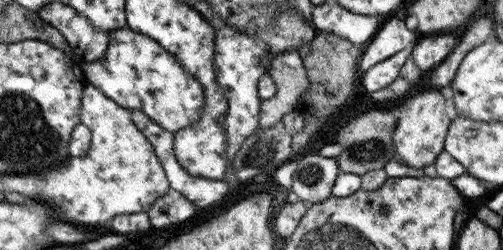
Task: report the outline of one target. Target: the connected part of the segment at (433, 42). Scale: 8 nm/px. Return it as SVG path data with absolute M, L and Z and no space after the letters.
M431 34L415 43L412 48L414 63L425 72L439 66L457 46L457 40L450 34Z

